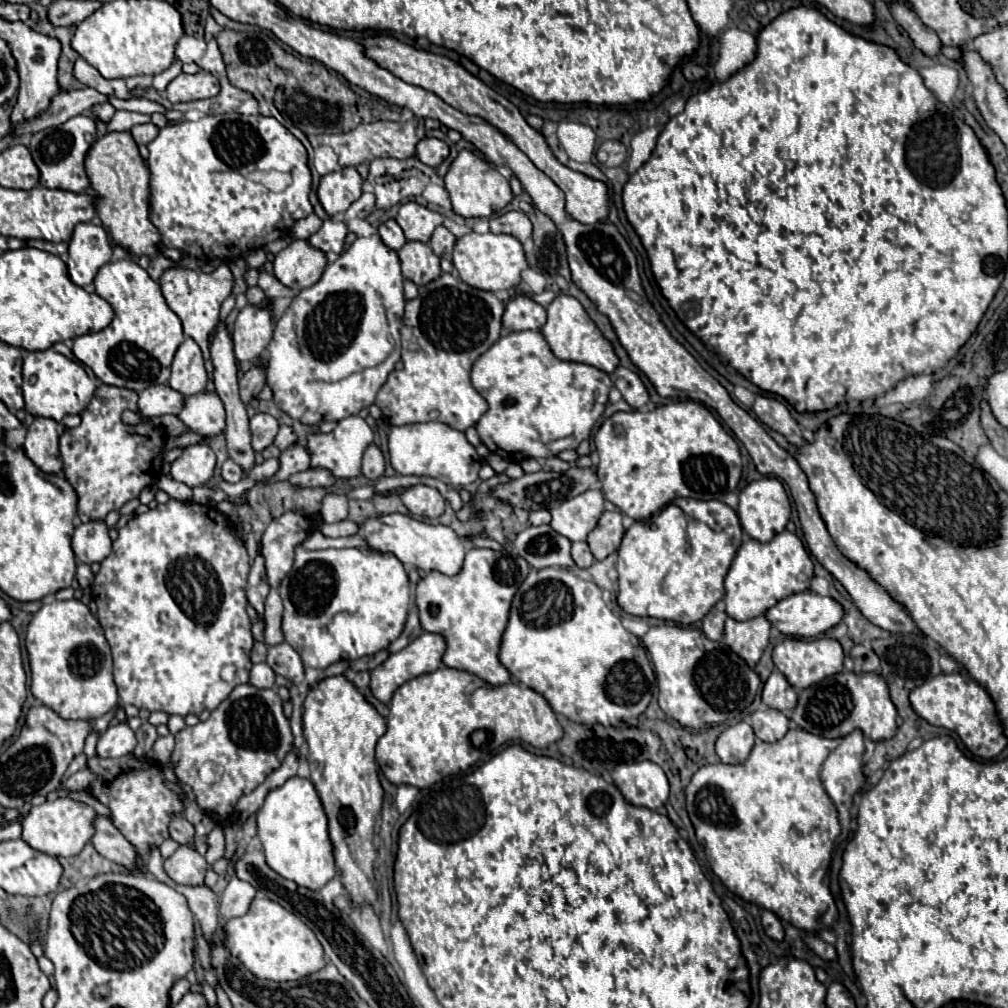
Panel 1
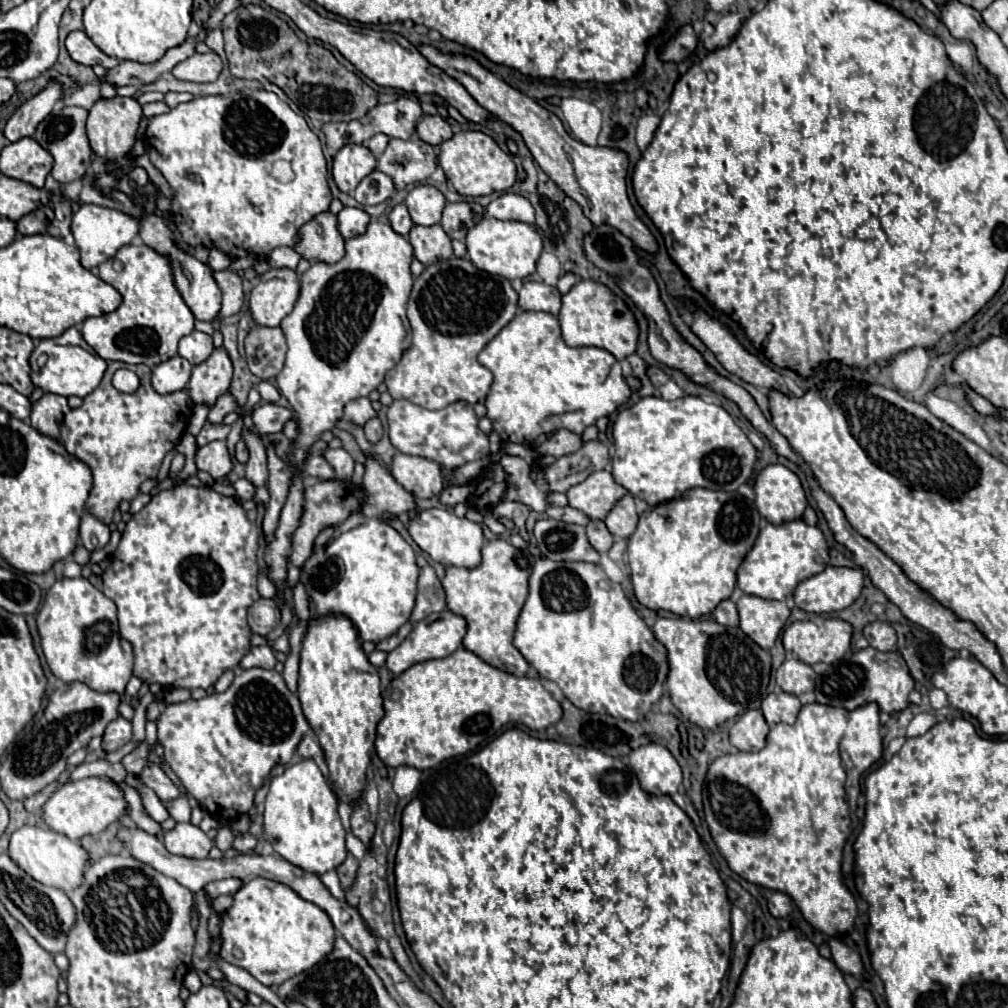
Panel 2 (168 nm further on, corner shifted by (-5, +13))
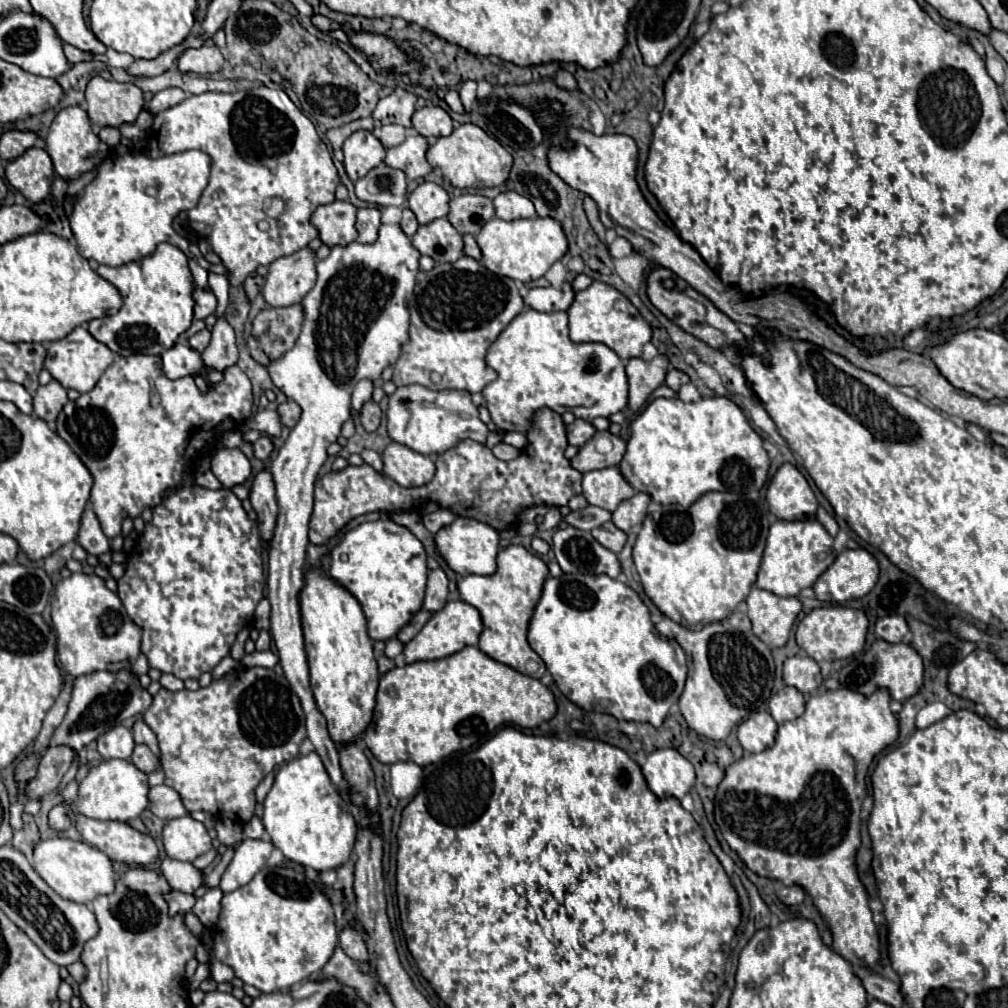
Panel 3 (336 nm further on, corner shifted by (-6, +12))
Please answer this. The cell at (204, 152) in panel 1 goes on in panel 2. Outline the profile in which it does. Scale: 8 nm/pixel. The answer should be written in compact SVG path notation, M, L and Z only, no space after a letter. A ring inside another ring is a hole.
M242 90L228 94L228 98L204 96L178 104L168 114L160 114L150 120L146 128L146 144L152 164L164 174L174 190L170 220L176 234L192 248L218 248L230 258L244 258L248 254L266 258L278 246L294 246L298 228L320 212L326 212L332 202L326 182L326 160L318 136L308 128L306 120L274 92ZM278 158L294 164L296 178L292 182L282 184L268 174L268 168Z

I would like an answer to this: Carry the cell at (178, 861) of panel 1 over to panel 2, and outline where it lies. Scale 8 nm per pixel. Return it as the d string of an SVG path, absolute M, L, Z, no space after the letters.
M176 824L172 830L164 832L162 840L170 854L196 860L208 858L212 848L212 840L194 824Z

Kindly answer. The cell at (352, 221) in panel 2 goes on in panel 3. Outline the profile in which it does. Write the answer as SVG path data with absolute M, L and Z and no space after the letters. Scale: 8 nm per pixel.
M369 207L369 209L359 209L357 213L357 231L359 243L375 243L377 239L377 231L381 225L381 211L377 207Z

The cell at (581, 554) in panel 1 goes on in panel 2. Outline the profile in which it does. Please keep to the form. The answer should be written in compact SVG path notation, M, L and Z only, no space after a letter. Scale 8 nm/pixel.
M590 520L588 526L586 526L586 536L588 536L590 546L594 546L594 550L598 550L600 554L608 552L608 548L614 542L612 534L608 532L608 528L602 520Z

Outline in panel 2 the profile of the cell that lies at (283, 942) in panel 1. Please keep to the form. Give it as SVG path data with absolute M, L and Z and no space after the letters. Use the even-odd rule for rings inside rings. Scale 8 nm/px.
M252 878L236 894L234 904L222 914L222 960L248 970L266 986L278 986L318 964L334 946L334 926L324 910L302 900L292 888L266 878ZM238 950L242 956L234 954Z

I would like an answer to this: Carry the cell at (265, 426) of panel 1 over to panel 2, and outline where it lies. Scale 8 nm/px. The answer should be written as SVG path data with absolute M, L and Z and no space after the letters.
M262 404L252 412L254 426L260 434L274 434L282 432L282 426L286 420L292 418L292 412L288 408L282 408L278 404Z

